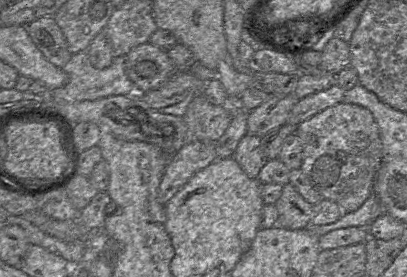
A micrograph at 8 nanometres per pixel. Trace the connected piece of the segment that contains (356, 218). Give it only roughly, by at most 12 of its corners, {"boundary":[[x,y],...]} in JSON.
{"boundary":[[372,192],[356,211],[334,223],[310,227],[317,236],[368,226],[383,208]]}

